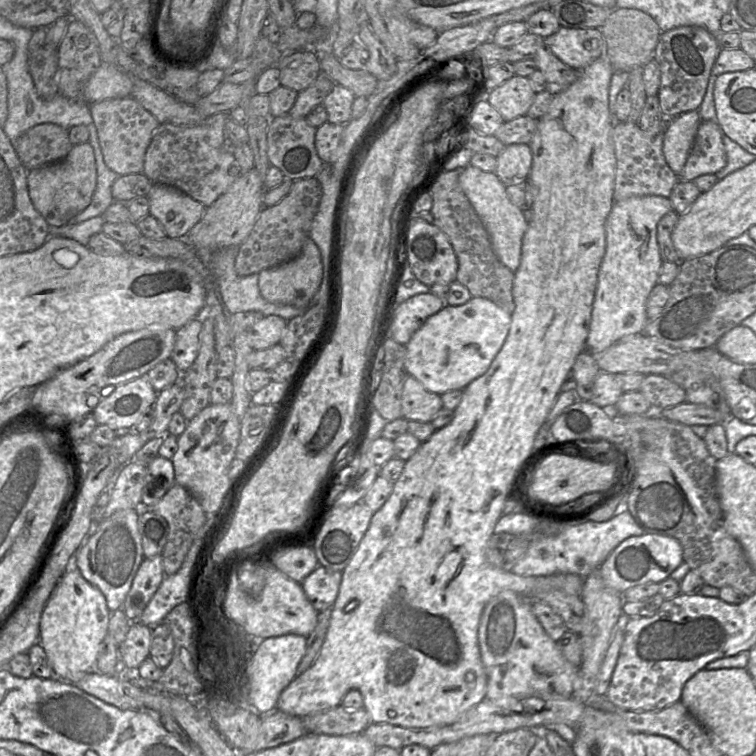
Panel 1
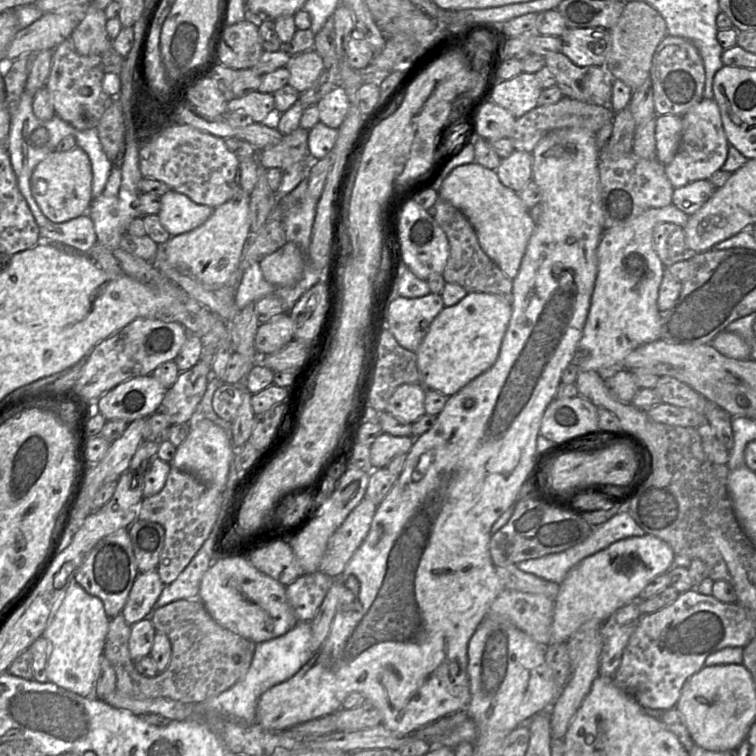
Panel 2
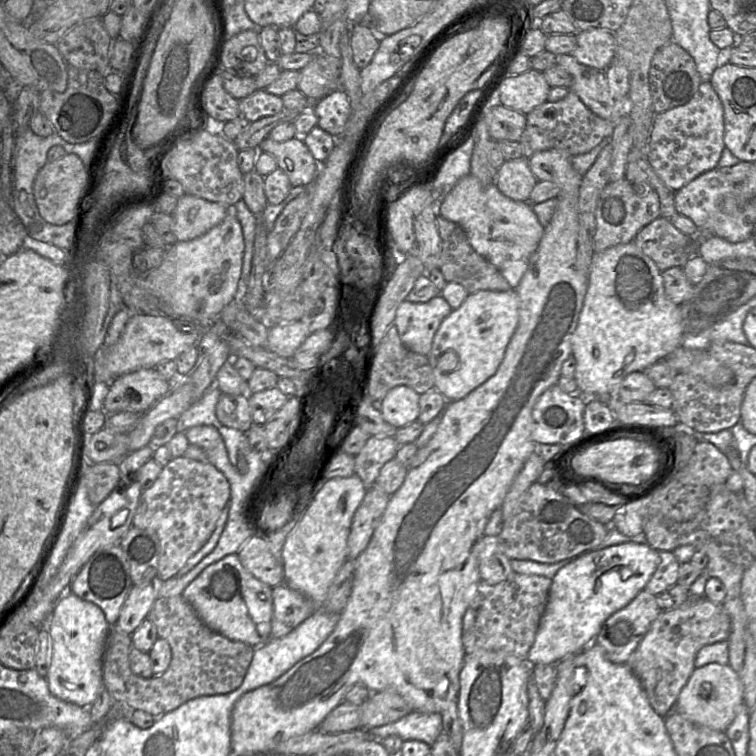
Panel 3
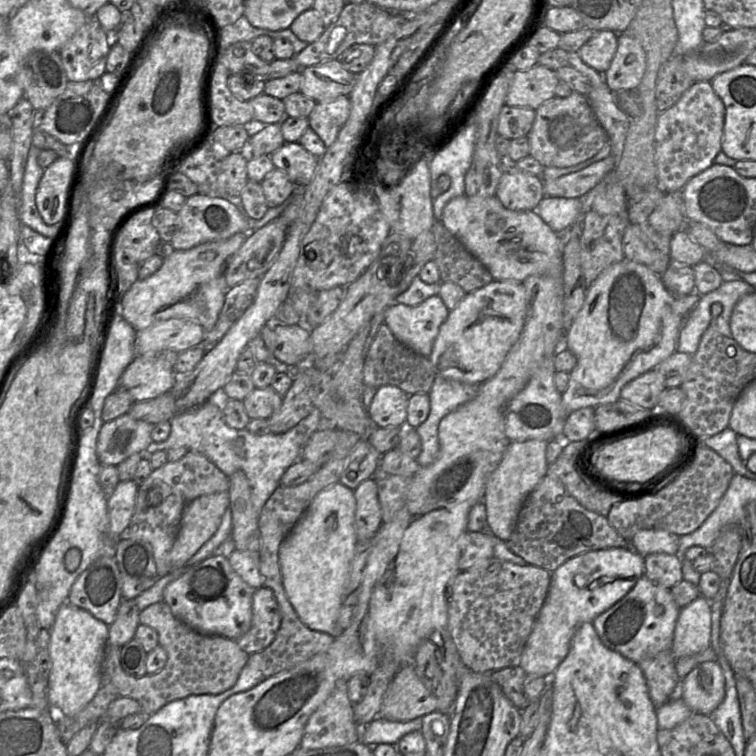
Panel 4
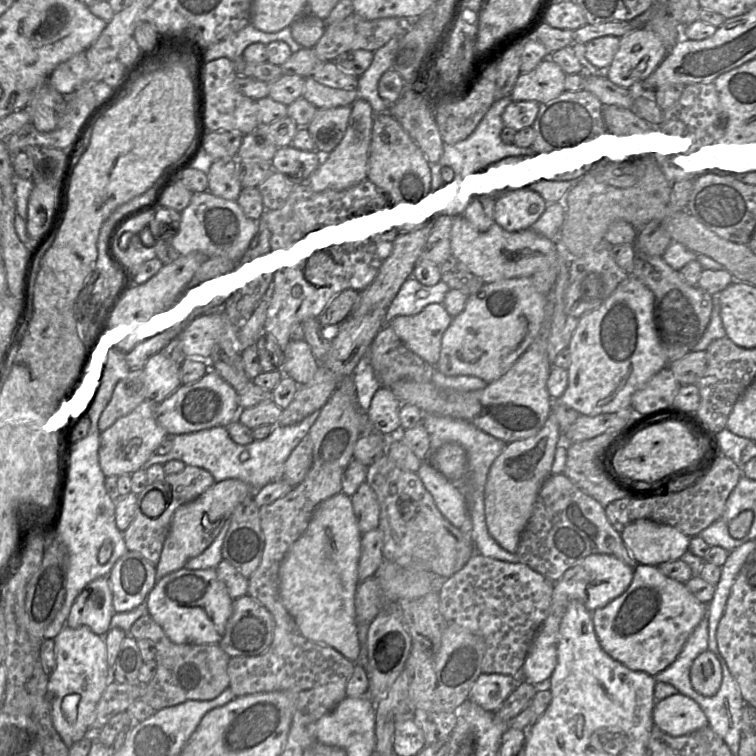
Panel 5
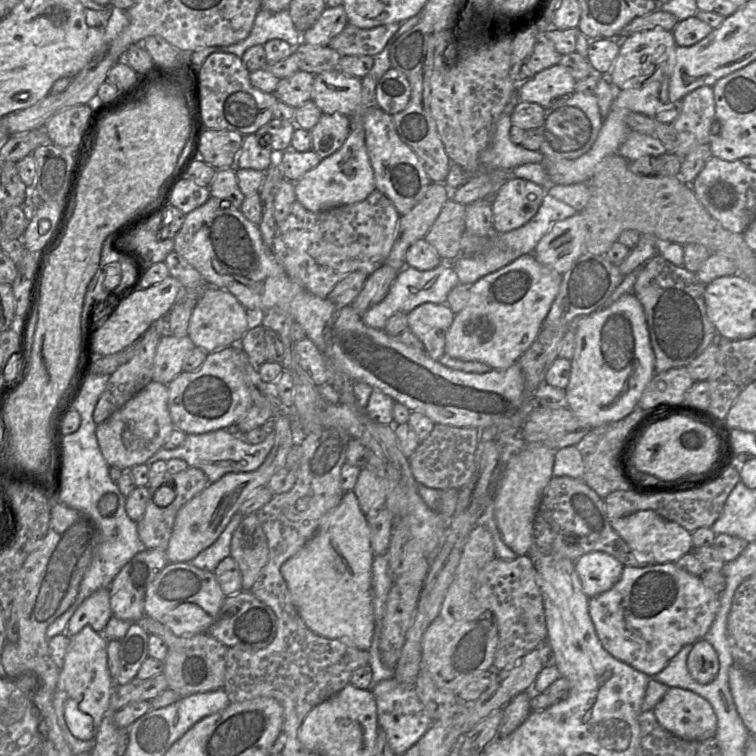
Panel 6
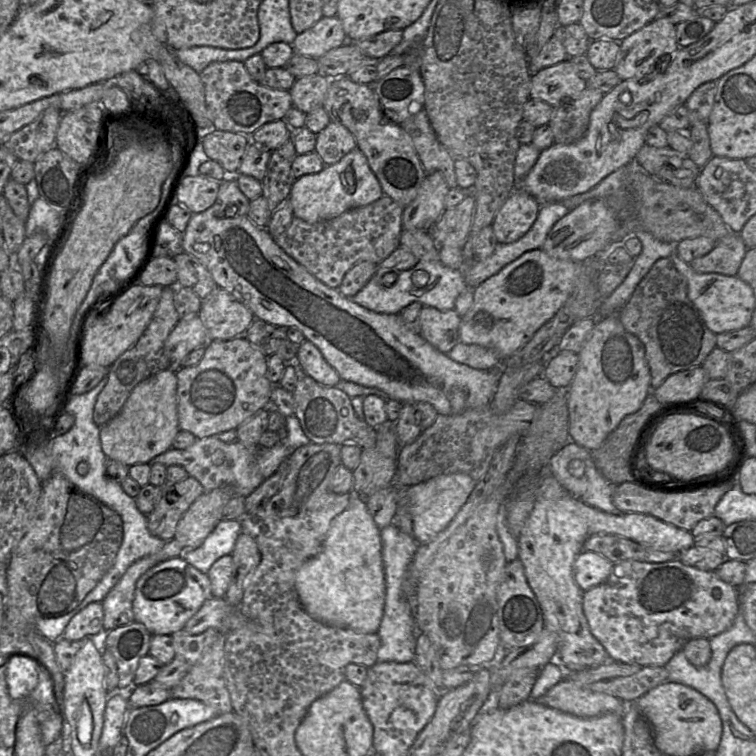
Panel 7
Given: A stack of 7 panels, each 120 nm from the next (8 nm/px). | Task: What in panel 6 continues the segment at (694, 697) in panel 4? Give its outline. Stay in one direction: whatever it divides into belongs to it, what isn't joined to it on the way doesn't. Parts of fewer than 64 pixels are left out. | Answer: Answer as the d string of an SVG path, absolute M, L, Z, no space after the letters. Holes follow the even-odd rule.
M697 640L688 655L687 668L698 683L712 682L719 670L718 656L713 646L706 640Z

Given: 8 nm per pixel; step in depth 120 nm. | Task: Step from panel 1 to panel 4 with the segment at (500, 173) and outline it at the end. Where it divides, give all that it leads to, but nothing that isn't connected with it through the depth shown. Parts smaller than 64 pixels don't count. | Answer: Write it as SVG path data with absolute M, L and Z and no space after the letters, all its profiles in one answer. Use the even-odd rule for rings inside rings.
M507 164L496 190L496 196L507 209L535 210L544 198L540 176L522 172Z

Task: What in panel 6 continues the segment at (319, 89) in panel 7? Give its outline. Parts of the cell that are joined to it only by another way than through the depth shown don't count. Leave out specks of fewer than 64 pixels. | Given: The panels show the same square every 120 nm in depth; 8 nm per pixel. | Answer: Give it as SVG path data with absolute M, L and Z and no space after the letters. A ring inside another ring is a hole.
M299 70L279 81L275 95L279 101L293 108L299 108L311 100L314 78L314 74Z

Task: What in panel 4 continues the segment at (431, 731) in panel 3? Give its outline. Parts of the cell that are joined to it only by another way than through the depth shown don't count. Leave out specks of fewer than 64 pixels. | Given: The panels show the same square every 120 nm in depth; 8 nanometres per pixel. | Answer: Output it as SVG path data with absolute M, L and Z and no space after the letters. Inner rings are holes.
M377 716L367 725L357 725L358 739L368 746L396 745L406 734L421 731L422 717L409 721L390 721Z

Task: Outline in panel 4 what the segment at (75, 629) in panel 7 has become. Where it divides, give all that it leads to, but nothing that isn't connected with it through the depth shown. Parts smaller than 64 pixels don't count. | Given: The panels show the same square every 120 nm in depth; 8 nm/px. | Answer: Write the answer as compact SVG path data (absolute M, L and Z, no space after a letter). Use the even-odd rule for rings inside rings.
M102 556L73 583L68 602L110 626L122 602L122 576L114 556Z

